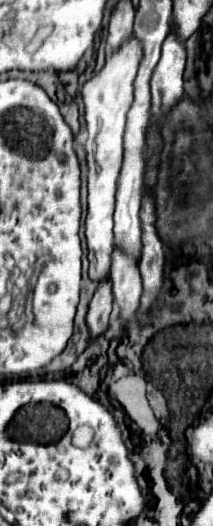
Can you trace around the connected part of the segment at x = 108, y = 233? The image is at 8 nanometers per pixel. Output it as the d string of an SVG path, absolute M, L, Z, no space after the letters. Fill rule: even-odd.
M133 37L127 41L117 53L113 53L103 69L89 79L83 89L85 103L85 129L89 133L85 151L87 151L87 167L89 167L89 213L85 219L85 237L89 249L89 277L93 281L101 281L109 277L111 267L111 251L113 251L113 207L115 207L115 185L121 169L123 157L123 129L125 117L133 101L133 79L137 75L141 59L141 45Z

